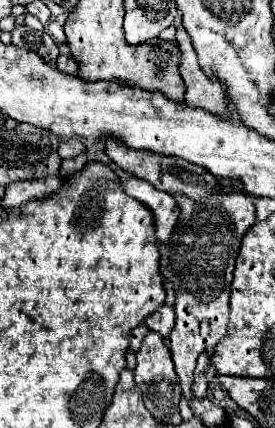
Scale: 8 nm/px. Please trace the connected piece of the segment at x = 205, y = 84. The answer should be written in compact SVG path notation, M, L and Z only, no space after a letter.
M181 17L175 19L175 41L179 45L181 51L181 59L179 59L179 73L187 85L187 93L185 93L185 103L187 105L195 105L195 107L203 107L215 115L221 117L229 117L227 105L225 105L225 95L223 95L223 87L219 83L219 79L215 77L207 77L197 61L197 53L191 45L191 39L187 35L187 31L183 29Z

